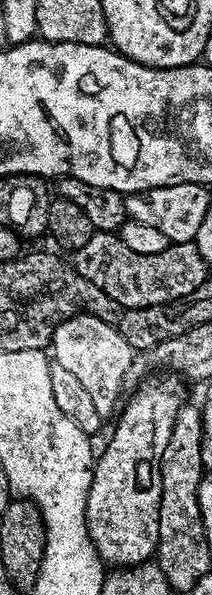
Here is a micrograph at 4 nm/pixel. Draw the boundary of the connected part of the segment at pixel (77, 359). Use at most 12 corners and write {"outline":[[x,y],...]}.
{"outline":[[97,316],[54,330],[50,356],[108,418],[134,349]]}

